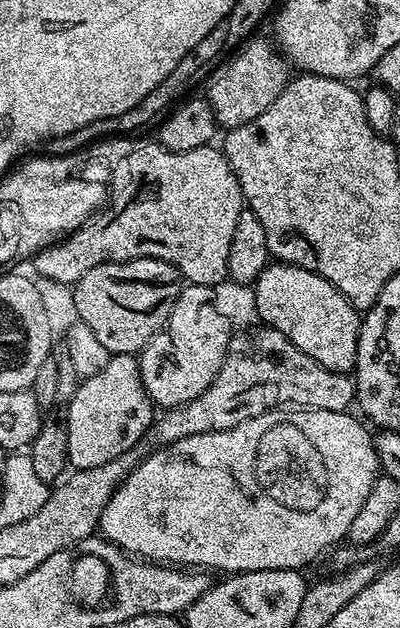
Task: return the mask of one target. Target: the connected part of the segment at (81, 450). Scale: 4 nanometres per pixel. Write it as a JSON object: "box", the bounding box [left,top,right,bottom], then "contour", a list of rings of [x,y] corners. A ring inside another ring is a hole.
{"box":[66,354,154,470],"contour":[[[114,354],[111,355],[102,368],[102,372],[97,372],[94,376],[83,379],[77,385],[72,399],[66,403],[68,418],[66,425],[68,427],[68,464],[69,467],[77,470],[86,468],[98,468],[102,464],[110,464],[118,456],[122,456],[130,448],[142,440],[142,436],[152,427],[154,421],[154,403],[152,397],[146,392],[142,384],[140,375],[140,363],[133,355]]]}

